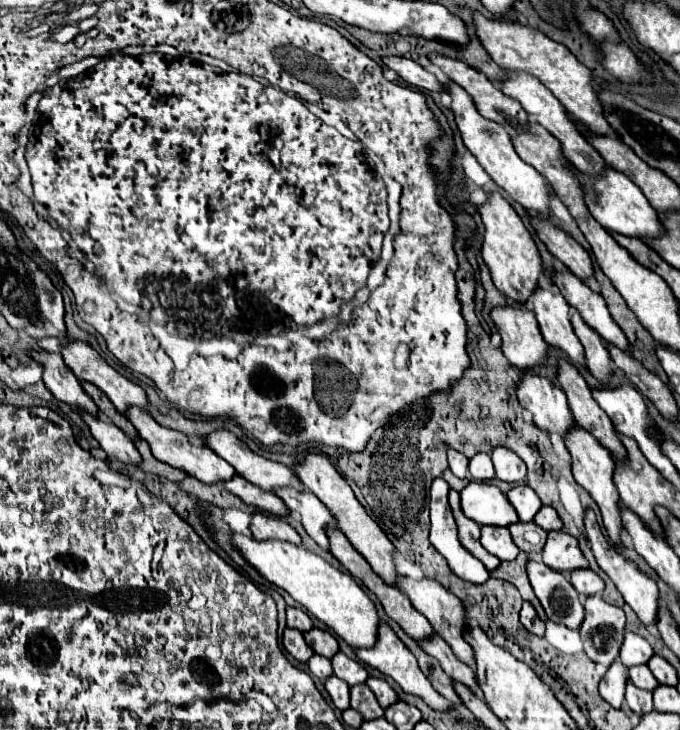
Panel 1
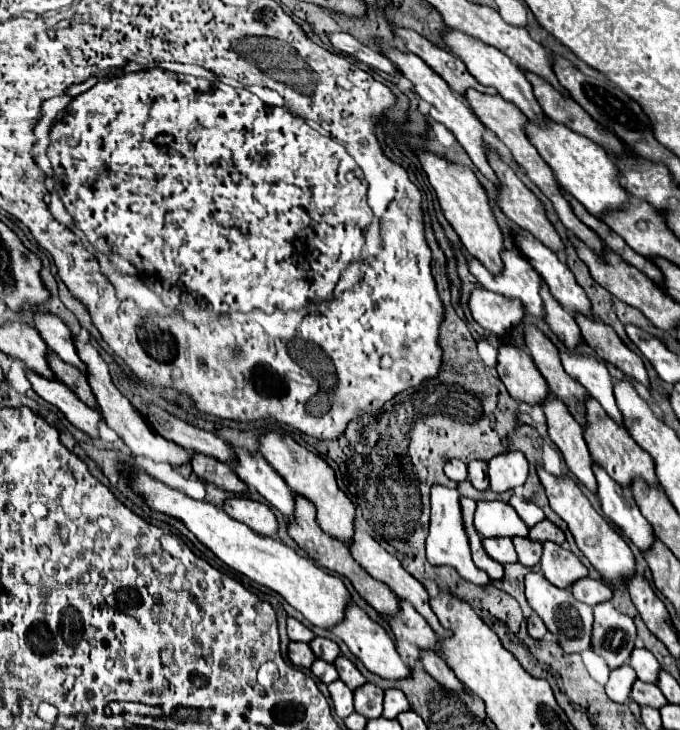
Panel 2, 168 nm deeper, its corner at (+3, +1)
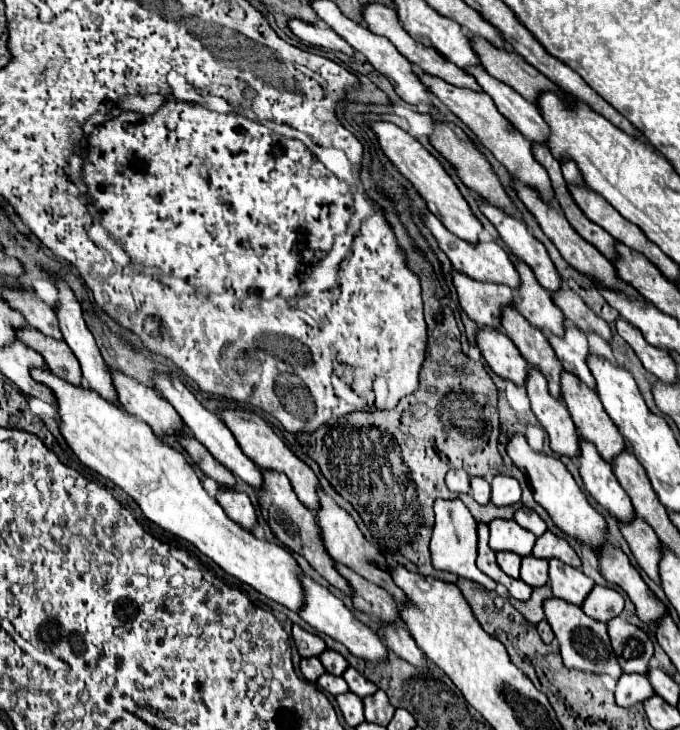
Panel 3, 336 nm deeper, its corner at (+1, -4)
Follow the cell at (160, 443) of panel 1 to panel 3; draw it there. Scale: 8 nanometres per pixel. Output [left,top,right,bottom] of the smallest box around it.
[56,282,120,406]

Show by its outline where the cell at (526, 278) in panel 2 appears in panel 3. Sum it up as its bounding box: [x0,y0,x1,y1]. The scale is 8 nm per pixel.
[424,212,522,290]

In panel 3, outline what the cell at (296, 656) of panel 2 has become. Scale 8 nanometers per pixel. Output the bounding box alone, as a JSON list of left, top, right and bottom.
[300,658,326,682]

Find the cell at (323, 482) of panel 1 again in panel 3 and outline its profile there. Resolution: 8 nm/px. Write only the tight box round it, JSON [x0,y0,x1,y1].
[222,410,320,512]

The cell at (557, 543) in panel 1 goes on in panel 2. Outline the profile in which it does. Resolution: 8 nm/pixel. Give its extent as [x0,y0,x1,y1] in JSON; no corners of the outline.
[540,541,588,589]

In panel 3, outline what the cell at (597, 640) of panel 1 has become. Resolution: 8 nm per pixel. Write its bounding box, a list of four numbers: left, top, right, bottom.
[608,616,654,674]

